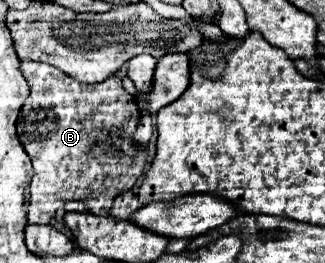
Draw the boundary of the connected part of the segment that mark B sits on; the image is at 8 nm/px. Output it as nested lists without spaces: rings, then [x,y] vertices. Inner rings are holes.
[[[22,62],[20,70],[30,84],[30,96],[26,98],[16,122],[18,138],[34,164],[28,222],[52,224],[54,212],[62,208],[66,200],[84,200],[92,214],[106,216],[112,208],[112,200],[136,184],[148,160],[148,144],[134,142],[134,132],[142,116],[136,98],[122,88],[118,76],[110,76],[104,82],[86,86],[44,62]]]

